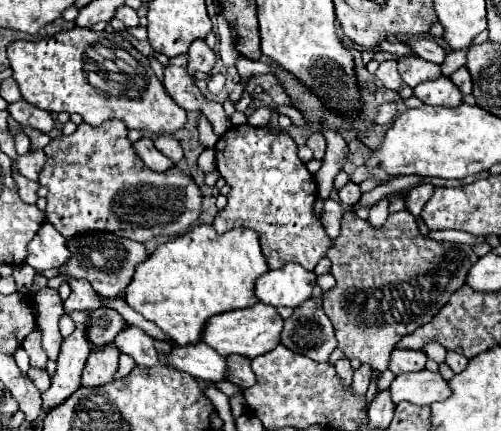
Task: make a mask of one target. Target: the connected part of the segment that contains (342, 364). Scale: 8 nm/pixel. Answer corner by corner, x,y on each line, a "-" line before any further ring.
346,357
336,361
336,371
344,383
352,383
352,367
350,367
350,361

